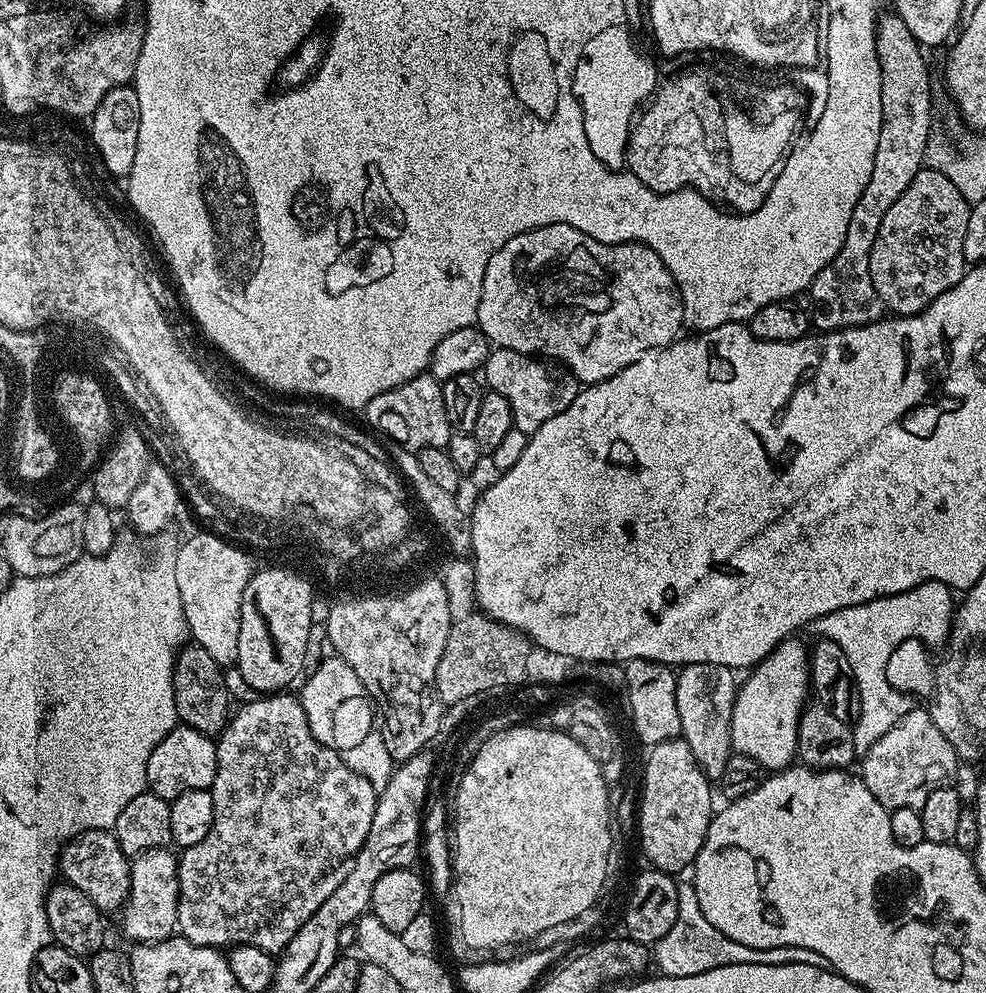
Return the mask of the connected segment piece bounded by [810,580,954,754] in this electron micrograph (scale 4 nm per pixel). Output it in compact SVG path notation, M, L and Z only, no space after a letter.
M927 580L925 584L919 584L917 588L911 588L893 596L883 596L858 606L846 606L842 610L834 610L830 614L819 616L817 620L812 621L811 631L816 631L817 637L836 642L846 654L847 661L850 662L850 669L853 670L853 678L856 680L856 689L859 692L859 707L852 724L857 753L868 752L870 746L874 746L874 742L878 742L878 738L882 738L882 734L886 734L886 730L890 730L890 726L894 726L914 707L913 697L890 686L890 682L886 678L886 662L890 662L890 654L894 654L894 650L907 640L922 640L928 646L940 644L943 640L945 643L949 639L954 619L952 596L954 597L953 589L947 588L937 580Z

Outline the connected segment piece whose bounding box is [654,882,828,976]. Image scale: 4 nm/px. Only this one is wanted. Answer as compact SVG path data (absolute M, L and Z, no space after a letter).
M691 883L680 884L678 890L678 918L674 918L674 926L654 946L654 968L661 976L693 976L706 974L706 970L718 970L718 966L738 966L739 964L801 964L802 966L828 967L824 954L814 954L814 950L805 948L771 948L770 950L754 950L754 946L742 946L742 942L734 942L734 938L726 938L722 930L709 922L706 914L702 914L702 906L698 906L698 894Z

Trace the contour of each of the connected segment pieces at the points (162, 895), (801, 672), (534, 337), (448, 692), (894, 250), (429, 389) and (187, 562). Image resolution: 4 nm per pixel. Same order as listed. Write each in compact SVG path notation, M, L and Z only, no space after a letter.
M171 847L155 848L131 857L130 863L132 869L130 870L128 901L124 903L118 916L120 928L124 931L125 938L136 944L157 944L160 940L172 939L177 931L178 898L180 897L180 891L178 890L178 866L180 862L177 853Z
M797 638L783 640L760 664L743 677L736 689L730 726L733 753L758 762L764 770L789 767L797 759L800 716L810 696L809 649Z
M551 224L541 228L531 228L529 232L523 232L514 238L510 238L506 242L506 246L499 248L489 258L486 274L482 278L482 298L478 302L476 324L495 347L509 348L510 350L539 354L541 357L551 358L553 361L569 368L576 375L581 385L584 386L597 384L614 374L618 374L618 370L630 366L634 360L642 358L642 354L646 354L650 350L667 348L673 340L681 335L680 328L685 327L684 307L682 306L678 286L674 282L670 270L664 265L662 258L658 258L658 254L654 254L654 250L650 250L645 244L607 244L606 242L598 242L594 238L582 234L582 230L565 224Z
M483 614L464 616L453 619L452 629L446 638L446 646L442 646L442 658L438 658L438 674L436 689L440 695L440 703L468 697L471 692L480 692L488 685L507 683L518 680L530 667L528 647L514 632L508 632L505 624L490 619Z
M925 166L918 174L914 174L914 182L910 182L910 186L902 190L902 198L898 198L898 202L894 202L890 210L886 210L882 226L878 226L878 238L874 238L874 246L870 250L870 282L874 282L874 290L889 313L898 316L919 316L922 310L926 310L926 306L930 306L930 302L934 302L934 298L938 298L938 294L946 294L946 290L953 288L964 277L966 261L962 254L962 241L966 238L966 222L970 222L970 203L958 192L954 182L946 174L931 166Z
M430 374L415 376L413 380L394 390L386 390L386 394L370 398L370 402L362 409L362 416L368 419L367 427L373 433L392 444L413 450L426 447L447 449L453 434L446 418L446 402L442 402L441 381L435 380Z
M205 530L188 537L178 548L170 575L184 602L189 633L223 670L235 667L241 629L242 594L252 573L249 558L241 547Z

